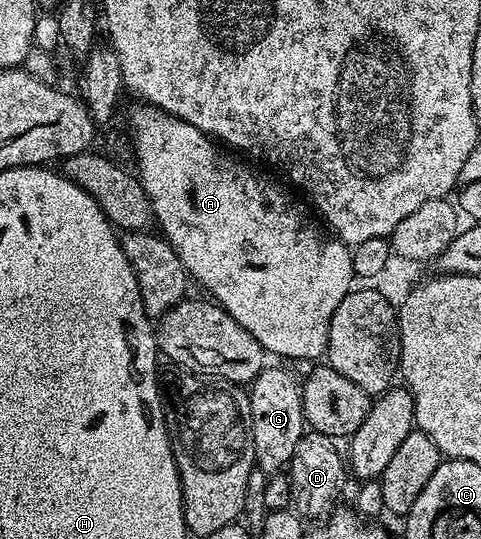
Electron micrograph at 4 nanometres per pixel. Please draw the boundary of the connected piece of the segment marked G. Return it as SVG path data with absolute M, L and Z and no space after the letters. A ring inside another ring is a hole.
M265 365L264 371L255 378L248 390L252 443L256 449L255 469L269 476L281 473L294 456L294 446L306 431L302 408L302 386L288 370L280 366Z

